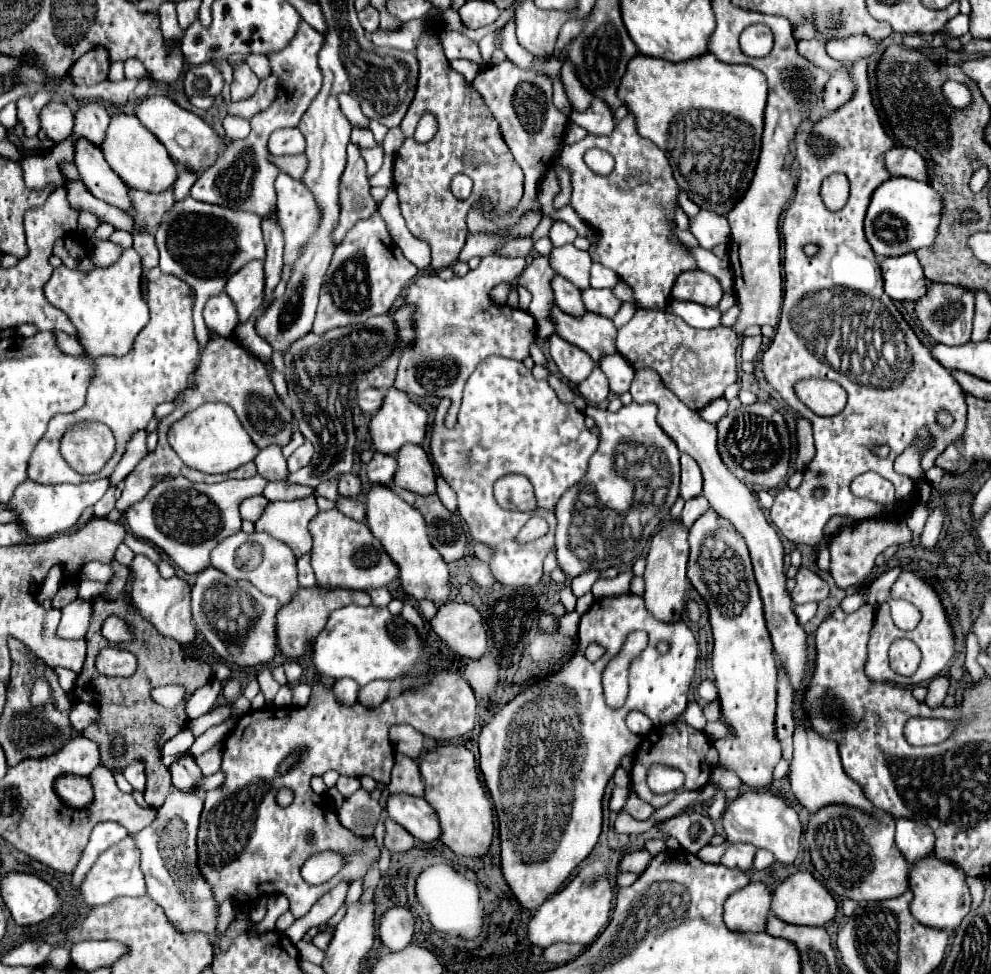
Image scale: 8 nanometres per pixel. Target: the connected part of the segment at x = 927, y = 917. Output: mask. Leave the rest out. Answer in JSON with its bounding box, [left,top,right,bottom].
[909,855,971,933]

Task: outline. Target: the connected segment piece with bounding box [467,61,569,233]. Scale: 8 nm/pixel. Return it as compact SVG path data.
M503 61L499 65L481 69L479 75L473 79L471 87L483 97L485 105L491 109L493 117L499 121L501 135L503 135L505 143L509 145L515 161L519 163L519 167L525 173L525 193L523 193L523 199L519 201L519 205L511 211L511 215L507 213L497 219L495 213L491 213L491 215L483 213L481 205L475 205L469 209L469 215L467 215L469 233L473 233L473 231L493 233L493 231L499 231L503 225L517 223L517 219L521 219L521 215L525 215L527 209L541 211L541 207L535 201L537 183L539 183L541 175L551 167L551 159L563 143L563 133L565 133L569 119L551 101L553 89L551 89L549 77L539 71L533 71L533 69L521 69L511 61Z

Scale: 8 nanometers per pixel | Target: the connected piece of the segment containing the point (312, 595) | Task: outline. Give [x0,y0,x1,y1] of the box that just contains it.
[275,587,371,659]

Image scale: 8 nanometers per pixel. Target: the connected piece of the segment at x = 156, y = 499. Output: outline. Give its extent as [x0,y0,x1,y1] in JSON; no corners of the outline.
[125,475,267,573]

